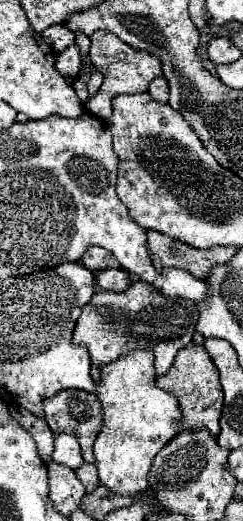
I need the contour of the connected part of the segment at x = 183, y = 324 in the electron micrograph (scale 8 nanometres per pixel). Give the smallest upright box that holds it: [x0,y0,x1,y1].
[72,282,198,376]

